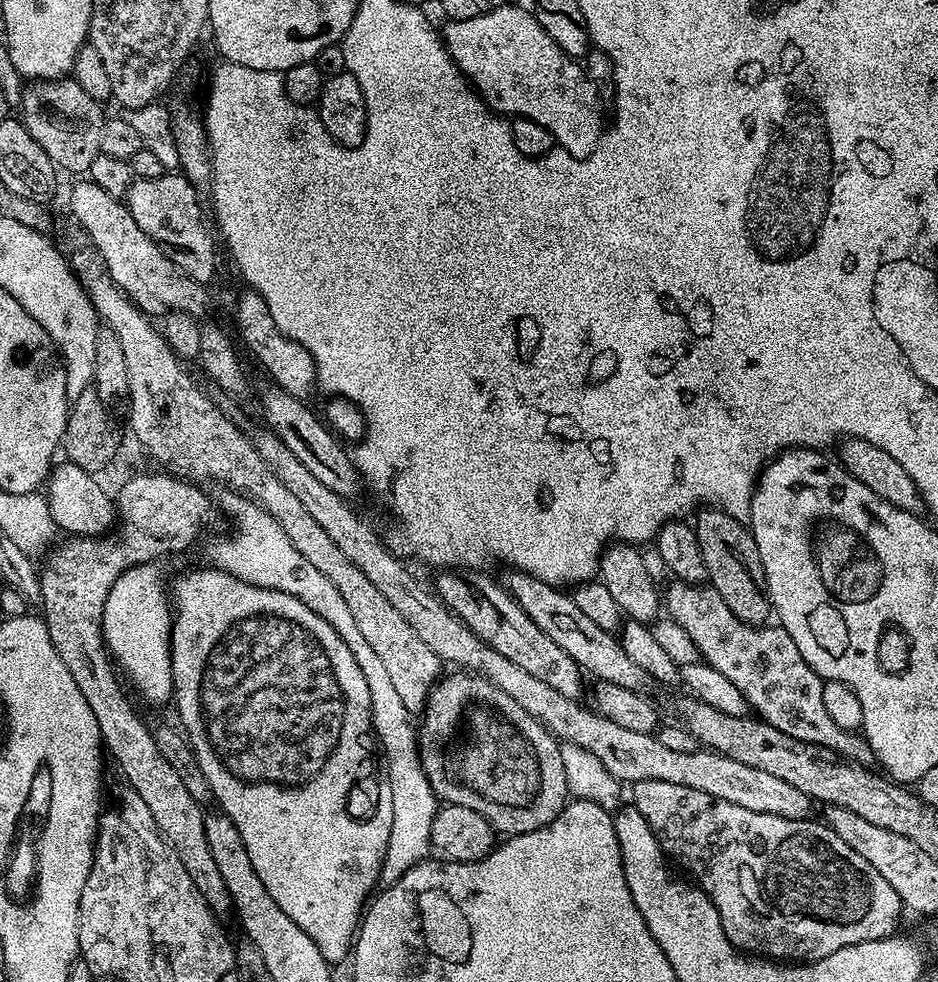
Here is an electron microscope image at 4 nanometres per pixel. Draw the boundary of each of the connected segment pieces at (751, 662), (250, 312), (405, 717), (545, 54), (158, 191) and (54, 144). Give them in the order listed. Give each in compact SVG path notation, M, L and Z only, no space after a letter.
M672 582L668 586L668 592L666 588L662 596L667 615L694 638L703 662L734 682L759 719L782 730L782 734L826 746L855 763L867 765L873 759L863 735L847 732L834 724L822 702L824 680L804 661L798 646L794 646L794 638L784 628L742 622L722 602L722 594L710 586L683 582Z
M244 290L244 293L237 298L236 332L239 343L244 343L248 347L249 354L272 375L269 376L271 383L295 396L307 397L307 392L316 384L314 358L301 344L289 340L281 334L278 326L274 326L274 318L270 318L270 306L264 301L262 294Z
M243 494L229 495L224 508L230 519L236 523L232 532L232 540L216 540L212 544L211 567L219 568L221 572L229 572L247 584L259 588L277 588L286 594L296 596L314 614L326 618L334 630L350 646L350 654L358 662L362 674L366 678L366 686L370 688L370 706L372 707L372 730L375 739L384 747L382 759L386 765L392 801L394 802L394 822L390 826L390 842L386 846L386 854L380 871L380 884L387 886L398 882L406 870L410 870L429 855L430 826L434 822L434 814L438 807L436 791L430 786L426 774L420 765L420 749L418 747L418 732L411 724L410 713L402 706L402 698L394 694L394 686L385 668L382 658L370 650L366 638L362 638L362 630L354 622L354 614L342 602L342 594L334 588L334 582L318 570L313 563L308 562L294 548L294 542L286 538L286 530L278 526L278 522L269 512L264 511L254 500Z
M505 2L500 8L483 12L474 18L449 19L448 25L442 28L444 46L459 68L460 75L479 93L493 112L508 118L530 118L530 122L546 126L546 130L550 130L553 141L559 147L581 160L596 148L605 127L606 120L600 117L602 103L594 86L587 80L583 67L561 50L558 42L554 42L554 38L550 38L550 34L542 30L538 18L525 8Z
M165 174L159 176L158 178L146 178L145 180L137 180L133 179L132 185L130 186L130 190L128 191L128 195L126 197L126 203L128 205L128 209L130 210L130 214L134 214L134 222L138 222L138 227L142 229L150 237L151 240L154 241L159 248L166 254L166 258L170 258L170 262L174 262L184 273L187 274L190 278L194 278L202 285L207 285L209 283L208 280L212 280L216 276L216 267L220 264L220 256L216 253L216 240L217 237L214 235L213 229L210 227L208 229L208 224L204 221L204 208L200 205L200 196L201 193L194 187L187 178L182 174Z
M71 78L33 79L25 84L28 85L20 96L18 116L23 120L26 130L30 130L30 138L34 138L34 142L38 142L42 150L46 150L57 169L80 172L76 174L87 173L90 162L94 162L94 158L100 153L98 138L106 119L106 113L100 109L103 108L101 101L90 98L90 94L86 94L86 90L82 90L82 86L78 86L78 82Z

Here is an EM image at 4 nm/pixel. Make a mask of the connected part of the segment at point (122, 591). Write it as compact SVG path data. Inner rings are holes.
M155 563L138 564L128 568L114 582L104 607L104 646L119 671L128 675L128 680L152 704L169 703L172 700L172 621L173 609L166 591L166 580L156 569Z

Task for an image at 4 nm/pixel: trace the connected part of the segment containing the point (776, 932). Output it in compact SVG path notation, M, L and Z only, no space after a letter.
M638 780L631 788L630 802L640 811L642 818L650 822L650 830L656 836L665 857L671 858L677 865L680 863L685 868L683 871L704 891L710 902L714 902L718 918L722 918L722 930L726 938L741 952L755 954L761 958L775 958L780 962L811 962L834 954L834 950L842 950L858 942L881 940L897 931L896 923L900 920L902 905L898 894L894 894L894 886L890 886L890 882L886 882L886 878L882 878L882 874L878 874L878 870L874 870L874 866L870 866L870 862L866 862L866 858L862 858L858 850L850 850L850 846L846 846L846 842L842 842L842 838L838 838L838 834L834 834L834 830L829 828L827 823L820 821L819 824L816 818L791 820L778 814L746 810L746 806L734 806L734 802L724 802L722 798L703 793L702 790L691 789L690 786L679 785L678 782Z

